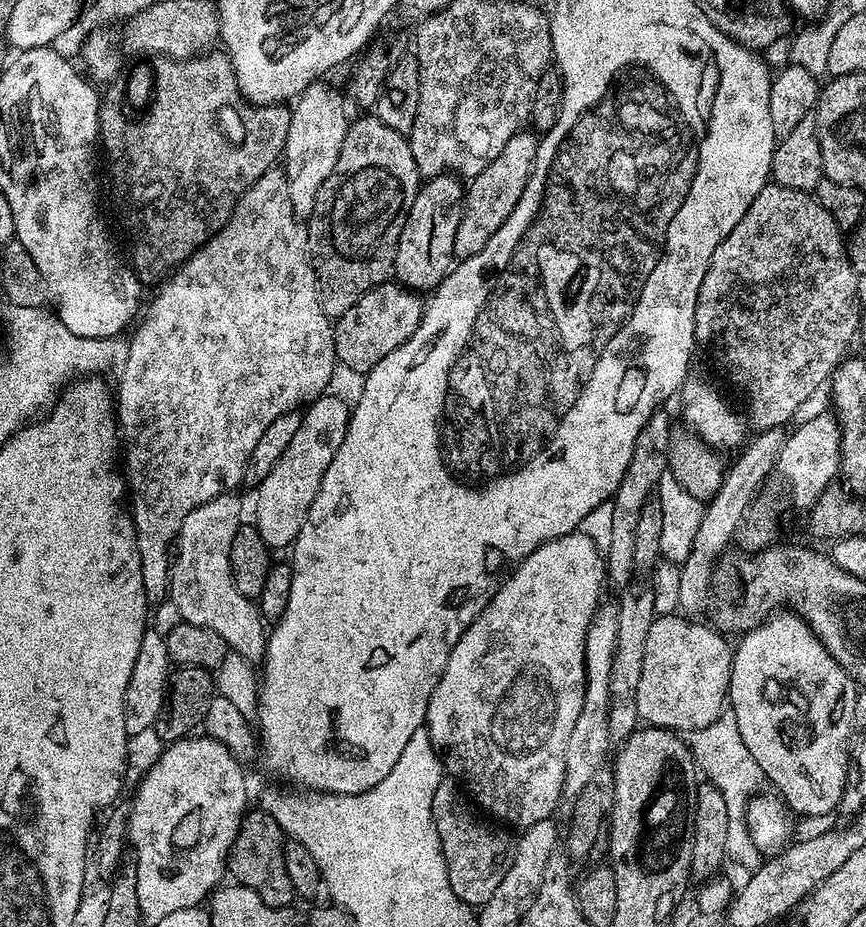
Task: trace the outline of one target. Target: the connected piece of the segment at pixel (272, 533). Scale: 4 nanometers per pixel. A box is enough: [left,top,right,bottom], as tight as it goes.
[254,395,349,549]

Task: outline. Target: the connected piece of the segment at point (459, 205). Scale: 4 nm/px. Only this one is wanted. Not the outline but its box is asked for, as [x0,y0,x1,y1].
[392,174,465,294]

